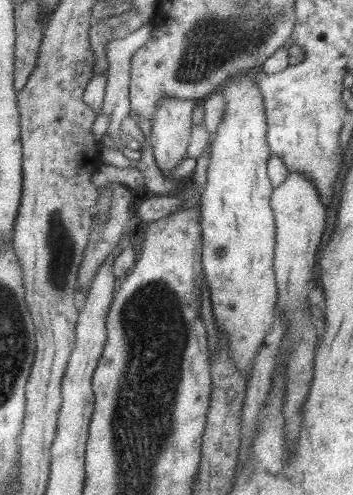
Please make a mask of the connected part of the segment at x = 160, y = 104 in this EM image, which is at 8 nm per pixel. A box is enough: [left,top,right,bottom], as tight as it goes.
[152,96,198,175]

